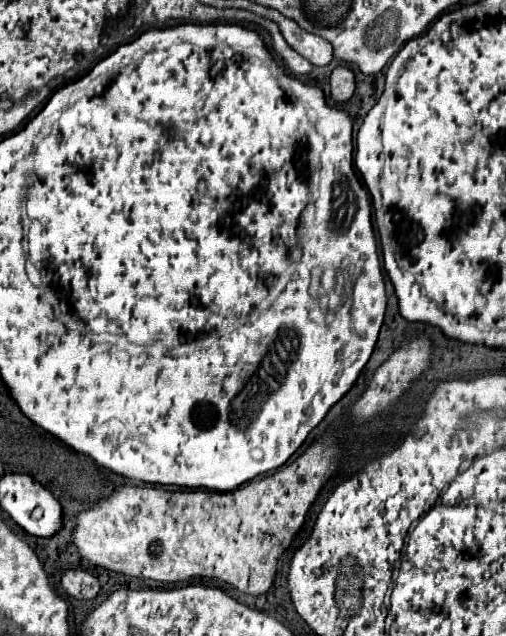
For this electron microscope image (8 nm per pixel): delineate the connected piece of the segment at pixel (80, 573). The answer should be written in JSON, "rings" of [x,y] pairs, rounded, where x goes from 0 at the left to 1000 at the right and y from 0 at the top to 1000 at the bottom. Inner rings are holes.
{"rings":[[[160,893],[128,896],[121,903],[121,921],[136,937],[152,943],[180,943],[196,934],[196,912],[180,899]]]}

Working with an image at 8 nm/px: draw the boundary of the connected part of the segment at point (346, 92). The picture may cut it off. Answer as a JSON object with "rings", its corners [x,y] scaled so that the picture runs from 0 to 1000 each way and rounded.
{"rings":[[[666,104],[654,113],[654,151],[662,160],[682,160],[698,151],[702,119],[686,104]]]}

